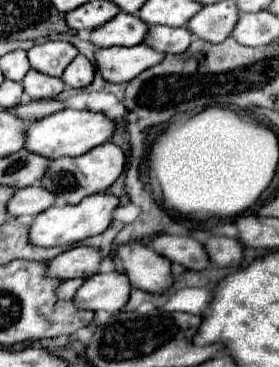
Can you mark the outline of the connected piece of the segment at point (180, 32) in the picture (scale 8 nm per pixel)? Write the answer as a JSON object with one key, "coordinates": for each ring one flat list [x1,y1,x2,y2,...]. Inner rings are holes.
{"coordinates":[[149,26,143,44,163,52,163,54,181,54,191,44,191,32,183,28,171,28,171,26]]}

